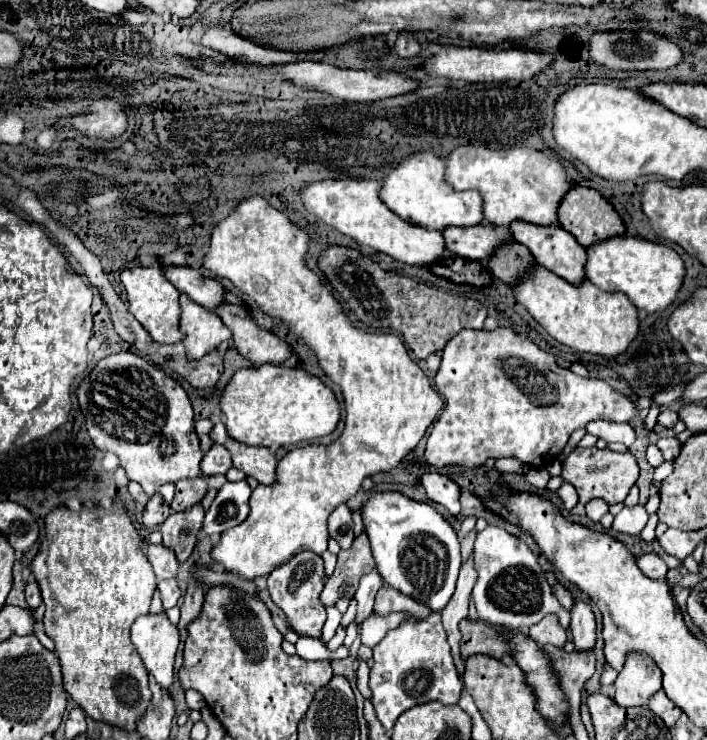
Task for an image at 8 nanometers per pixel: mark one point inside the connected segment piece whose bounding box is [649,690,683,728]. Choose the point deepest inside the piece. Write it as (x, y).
(661, 705)

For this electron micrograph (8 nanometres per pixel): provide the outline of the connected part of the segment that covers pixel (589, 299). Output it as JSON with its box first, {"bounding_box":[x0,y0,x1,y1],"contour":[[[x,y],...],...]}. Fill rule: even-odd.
{"bounding_box":[513,266,637,358],"contour":[[[537,266],[537,274],[521,278],[521,282],[517,282],[513,288],[513,294],[517,302],[523,304],[527,312],[549,332],[549,336],[573,350],[613,358],[625,352],[631,340],[637,336],[637,308],[629,302],[629,298],[625,298],[621,292],[603,292],[589,280],[571,284],[547,268]]]}

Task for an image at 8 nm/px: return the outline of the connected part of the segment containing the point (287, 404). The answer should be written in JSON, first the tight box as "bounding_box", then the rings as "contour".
{"bounding_box":[221,364,339,446],"contour":[[[263,364],[261,368],[241,368],[237,370],[221,396],[221,412],[225,414],[225,426],[231,438],[249,446],[287,446],[317,436],[325,436],[335,430],[339,422],[337,400],[317,376],[307,374],[301,368],[281,368],[275,364]]]}

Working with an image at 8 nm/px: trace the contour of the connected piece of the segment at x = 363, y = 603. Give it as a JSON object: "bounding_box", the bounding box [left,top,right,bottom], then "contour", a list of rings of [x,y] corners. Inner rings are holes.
{"bounding_box":[355,570,383,624],"contour":[[[371,570],[369,574],[365,574],[359,582],[359,588],[355,592],[355,600],[357,600],[357,616],[355,622],[361,624],[371,612],[373,612],[373,604],[375,604],[375,596],[379,592],[379,588],[383,586],[383,578],[377,570]]]}

